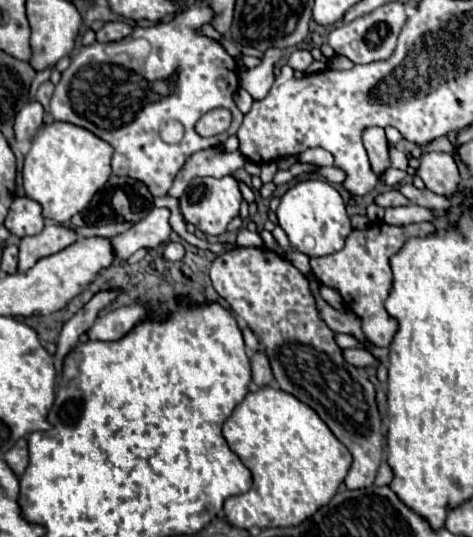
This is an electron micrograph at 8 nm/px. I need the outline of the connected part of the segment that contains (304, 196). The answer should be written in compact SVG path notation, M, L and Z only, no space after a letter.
M302 180L288 188L280 198L280 206L276 210L280 228L288 234L292 246L304 254L312 256L328 256L338 252L344 246L346 236L352 232L350 216L346 212L346 204L342 196L324 180Z

